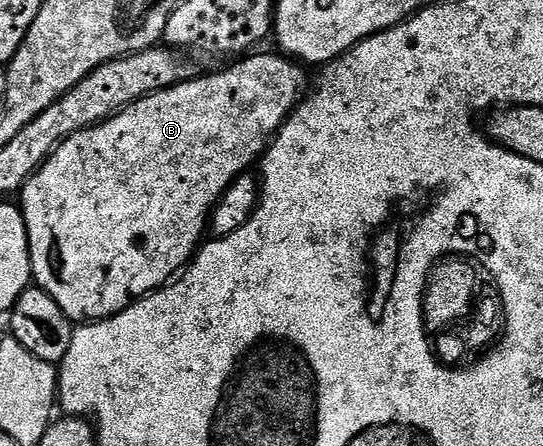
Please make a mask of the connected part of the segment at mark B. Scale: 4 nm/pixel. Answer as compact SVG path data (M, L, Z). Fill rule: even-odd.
M283 54L256 55L249 55L233 63L236 65L226 69L225 72L212 72L209 76L201 74L195 80L187 80L172 88L163 88L160 92L143 96L138 102L126 106L118 115L111 116L93 128L74 133L73 136L59 144L42 167L26 181L18 196L18 207L24 213L28 231L32 278L39 288L46 290L46 294L54 298L54 302L58 302L58 306L62 306L69 320L73 322L108 320L135 304L136 301L143 300L148 293L165 287L173 277L188 267L205 239L212 210L220 201L220 196L243 172L253 167L251 164L255 160L257 163L263 157L270 141L284 125L284 121L291 116L302 96L300 87L304 84L305 69L297 61Z

